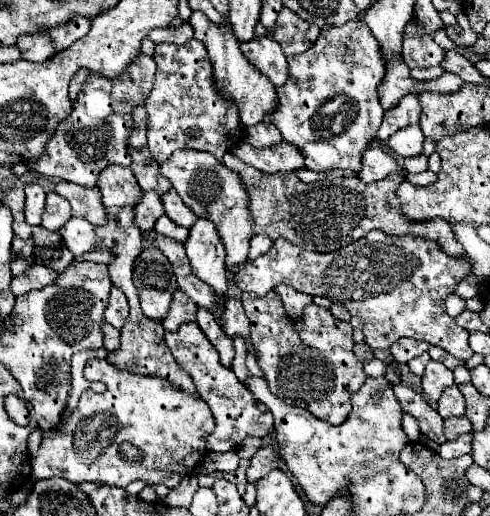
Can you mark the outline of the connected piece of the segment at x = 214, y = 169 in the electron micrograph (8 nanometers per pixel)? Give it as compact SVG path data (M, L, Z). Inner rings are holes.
M176 151L166 163L160 165L160 175L168 177L182 201L198 215L208 217L220 229L220 237L226 245L226 265L232 269L248 259L248 243L254 235L252 217L248 213L248 195L238 175L228 171L226 165L216 161L204 151Z

